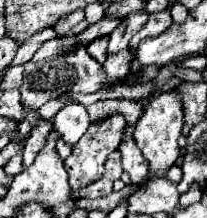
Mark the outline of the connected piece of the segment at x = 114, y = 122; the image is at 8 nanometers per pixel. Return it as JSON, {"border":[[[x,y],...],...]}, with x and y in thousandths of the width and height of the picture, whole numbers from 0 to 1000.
{"border":[[[536,523],[527,541],[430,578],[382,661],[353,670],[343,716],[314,734],[353,872],[478,826],[498,798],[498,743],[536,697],[565,688],[604,578],[614,560],[594,523]]]}

